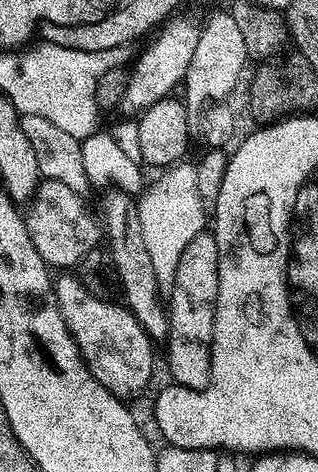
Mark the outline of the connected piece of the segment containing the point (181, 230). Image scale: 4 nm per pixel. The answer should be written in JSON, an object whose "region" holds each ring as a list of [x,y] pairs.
{"region":[[[179,162],[163,171],[154,185],[147,187],[137,197],[140,230],[152,257],[152,270],[156,270],[159,293],[169,293],[174,286],[176,266],[180,266],[180,254],[184,246],[207,227],[208,213],[201,205],[200,189],[197,186],[197,170],[193,163]]]}

